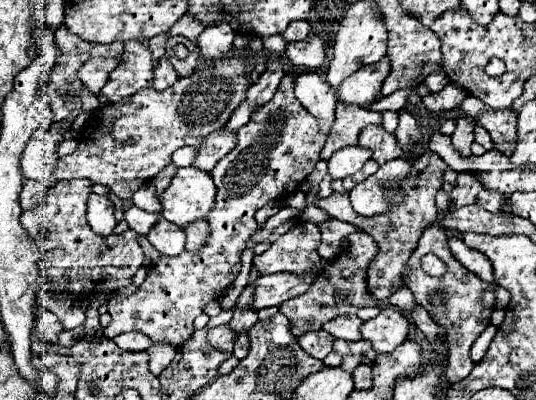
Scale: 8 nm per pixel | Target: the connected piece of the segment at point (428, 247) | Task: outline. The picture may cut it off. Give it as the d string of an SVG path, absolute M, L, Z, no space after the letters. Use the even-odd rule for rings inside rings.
M431 224L431 228L425 228L417 250L413 252L413 256L407 262L407 268L403 272L403 284L413 292L415 302L419 306L423 306L429 316L439 324L445 326L447 330L447 344L449 344L449 356L447 356L447 364L445 364L445 378L447 382L459 382L463 378L469 376L471 368L475 366L469 358L469 350L473 346L473 342L477 340L477 336L489 326L489 318L495 306L495 284L487 284L483 280L479 280L477 276L469 274L467 268L463 264L459 264L447 244L447 236L445 230L439 224ZM425 254L435 254L437 258L441 258L447 266L447 272L439 278L429 276L421 270L421 256Z

